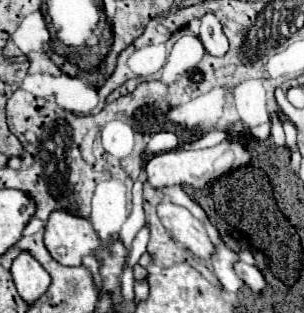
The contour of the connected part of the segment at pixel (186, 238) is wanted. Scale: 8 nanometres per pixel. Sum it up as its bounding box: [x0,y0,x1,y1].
[158,202,212,260]

